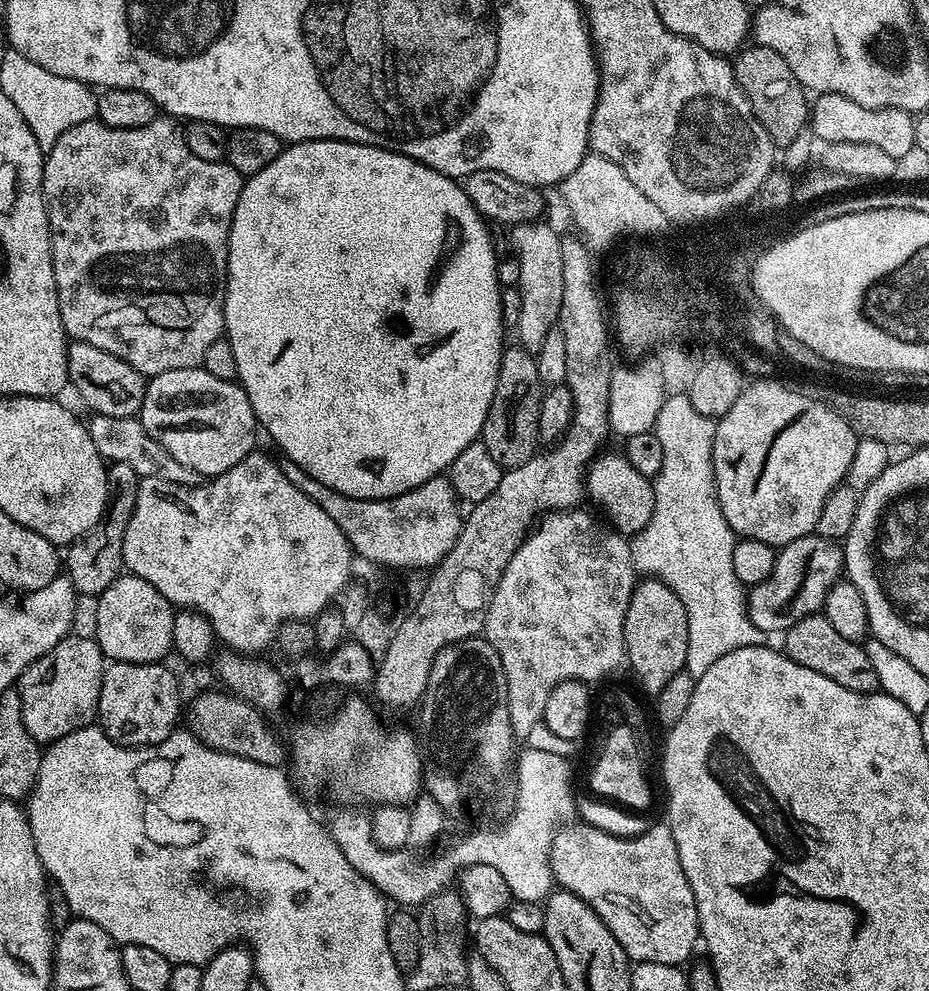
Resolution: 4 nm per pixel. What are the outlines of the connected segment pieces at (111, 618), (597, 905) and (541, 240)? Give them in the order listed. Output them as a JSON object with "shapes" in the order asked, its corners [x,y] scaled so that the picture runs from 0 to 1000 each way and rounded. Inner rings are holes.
{"shapes":[[[[130,579],[108,598],[103,609],[101,645],[117,667],[130,670],[167,670],[185,658],[189,618],[185,608],[161,587],[141,579]]],[[[619,829],[612,836],[604,835],[596,845],[592,865],[592,884],[604,897],[615,900],[665,947],[677,970],[685,973],[708,971],[736,975],[746,968],[745,960],[753,949],[751,914],[747,910],[747,898],[738,890],[734,870],[730,870],[730,854],[726,854],[723,839],[718,830],[703,830],[689,844],[672,847],[642,837],[628,829]]],[[[586,225],[557,226],[550,231],[551,246],[555,249],[553,261],[561,270],[557,283],[560,293],[560,312],[553,338],[560,342],[557,343],[559,350],[572,357],[583,353],[588,337],[592,337],[600,330],[605,309],[605,248],[603,247],[605,238]]]]}

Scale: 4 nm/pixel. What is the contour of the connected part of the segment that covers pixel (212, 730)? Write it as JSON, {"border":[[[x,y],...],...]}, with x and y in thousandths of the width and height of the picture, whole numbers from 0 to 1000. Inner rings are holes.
{"border":[[[244,697],[215,698],[207,706],[207,711],[201,711],[200,727],[202,723],[201,738],[206,739],[216,751],[243,761],[252,761],[256,765],[269,765],[269,769],[282,769],[286,773],[302,774],[308,767],[308,751],[301,748],[301,743],[288,732],[290,724],[276,711],[259,706],[257,702],[247,700]]]}

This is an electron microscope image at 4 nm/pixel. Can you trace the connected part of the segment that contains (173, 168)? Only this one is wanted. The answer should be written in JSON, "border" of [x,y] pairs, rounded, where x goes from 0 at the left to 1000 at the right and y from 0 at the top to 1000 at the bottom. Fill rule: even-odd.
{"border":[[[94,119],[86,123],[86,125],[76,127],[75,130],[71,131],[47,159],[47,207],[52,213],[52,232],[56,236],[58,285],[60,286],[62,309],[65,310],[65,320],[67,321],[67,329],[70,336],[78,343],[87,343],[97,349],[105,349],[105,353],[114,353],[118,357],[131,361],[140,369],[144,369],[144,373],[149,373],[157,381],[169,379],[179,373],[196,373],[197,371],[209,371],[219,368],[220,358],[226,350],[226,345],[236,343],[241,339],[241,285],[245,281],[245,241],[248,240],[248,228],[252,220],[252,208],[256,208],[256,200],[263,191],[263,184],[264,179],[258,178],[256,172],[252,172],[252,168],[248,168],[241,161],[221,163],[217,159],[209,159],[209,155],[205,155],[205,147],[200,147],[200,139],[198,138],[195,126],[185,119],[170,119],[166,123],[161,123],[161,127],[149,127],[149,131],[123,131],[110,124],[109,121]]]}

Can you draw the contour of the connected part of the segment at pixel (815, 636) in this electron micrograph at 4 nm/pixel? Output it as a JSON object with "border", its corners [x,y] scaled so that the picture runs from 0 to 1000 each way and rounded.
{"border":[[[885,620],[864,622],[855,632],[843,639],[842,657],[859,672],[868,672],[868,676],[877,676],[881,680],[889,680],[893,688],[902,688],[902,692],[911,692],[911,696],[920,698],[941,698],[947,693],[945,680],[936,672],[936,664],[930,659],[925,649],[906,644],[898,632]]]}

